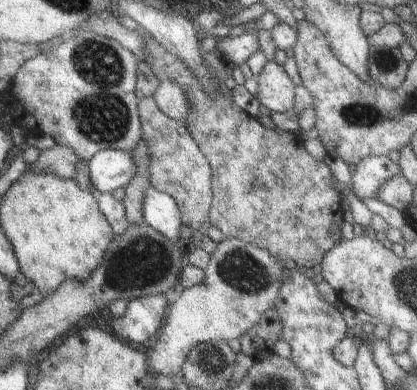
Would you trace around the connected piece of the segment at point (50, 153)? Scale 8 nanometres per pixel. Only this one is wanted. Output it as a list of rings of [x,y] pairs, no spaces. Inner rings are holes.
[[[56,144],[43,150],[39,159],[34,164],[28,165],[28,170],[33,168],[37,173],[47,172],[62,178],[74,179],[81,160],[81,156],[70,147]]]

